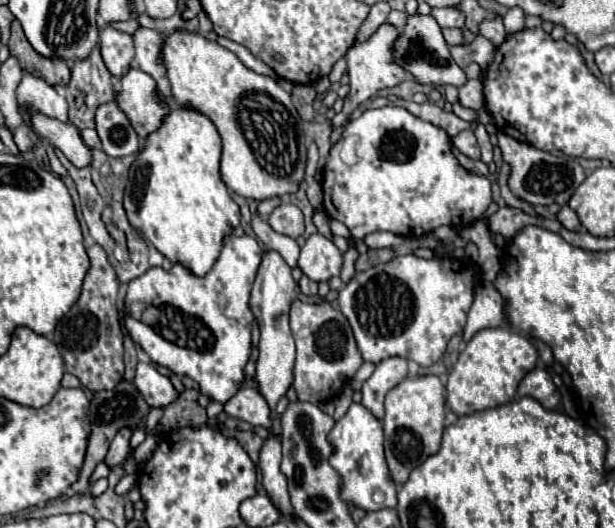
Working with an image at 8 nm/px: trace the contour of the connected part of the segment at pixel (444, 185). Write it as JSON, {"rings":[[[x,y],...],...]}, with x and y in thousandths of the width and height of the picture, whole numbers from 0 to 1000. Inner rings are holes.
{"rings":[[[628,199],[628,203],[618,203],[618,206],[595,206],[582,225],[572,225],[553,267],[537,282],[537,294],[530,301],[530,316],[527,316],[527,328],[524,328],[524,366],[527,366],[527,400],[537,415],[550,415],[556,419],[569,445],[576,453],[592,453],[595,445],[608,441],[608,438],[634,438],[634,441],[644,441],[644,445],[657,445],[657,449],[686,449],[699,438],[706,438],[709,430],[715,426],[732,426],[738,434],[751,434],[764,422],[771,422],[774,415],[780,415],[787,407],[787,400],[793,396],[793,388],[800,384],[800,362],[797,362],[797,343],[784,331],[774,331],[767,324],[758,324],[745,301],[738,297],[735,290],[735,275],[732,275],[732,263],[725,256],[722,244],[696,233],[696,229],[686,229],[680,222],[673,222],[667,210],[660,210],[657,203],[644,203],[644,199]]]}

